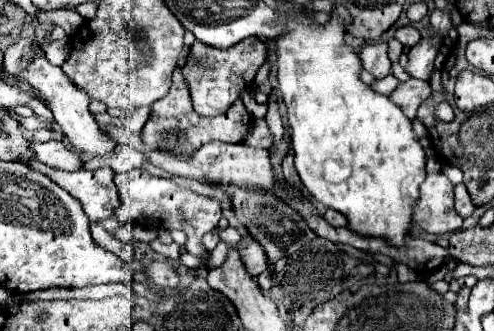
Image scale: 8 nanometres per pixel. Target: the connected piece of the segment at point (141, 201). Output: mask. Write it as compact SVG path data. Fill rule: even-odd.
M132 169L128 173L114 175L114 183L118 187L120 205L112 213L112 219L120 221L120 223L130 223L130 219L132 219L140 225L148 225L148 229L156 229L158 223L162 229L168 229L168 231L182 229L188 235L186 251L195 256L208 258L209 252L200 241L202 241L204 233L212 231L218 225L218 219L222 217L222 209L216 199L208 199L190 189L176 187L176 183L172 179L154 177L142 169Z

